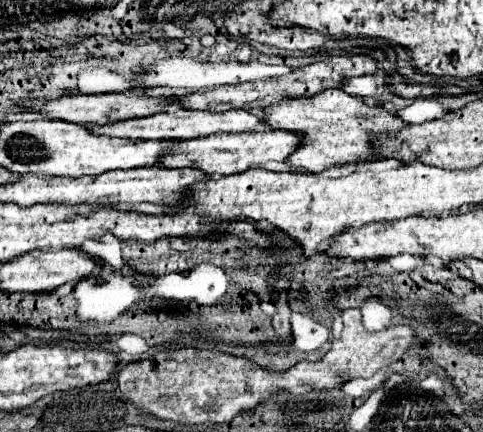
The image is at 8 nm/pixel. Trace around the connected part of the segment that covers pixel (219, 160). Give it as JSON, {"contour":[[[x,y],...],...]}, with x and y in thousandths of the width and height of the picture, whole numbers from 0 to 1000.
{"contour":[[[536,301],[536,306],[503,306],[503,310],[470,310],[449,306],[433,319],[404,319],[404,324],[375,324],[362,347],[346,347],[333,361],[329,384],[342,389],[412,389],[416,398],[441,407],[441,403],[491,403],[507,398],[516,389],[545,384],[553,375],[590,375],[602,352],[611,352],[623,338],[627,315],[615,306],[582,301]]]}

